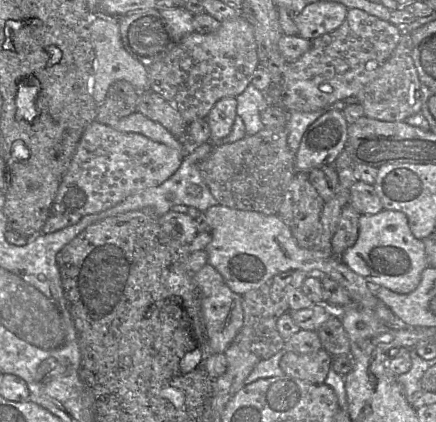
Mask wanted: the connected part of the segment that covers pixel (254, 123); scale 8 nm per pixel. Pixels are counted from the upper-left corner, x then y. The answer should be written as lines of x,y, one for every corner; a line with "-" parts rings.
253,85
248,87
236,97
237,115
242,118
246,135
252,136
264,130
262,113
271,105
263,91

